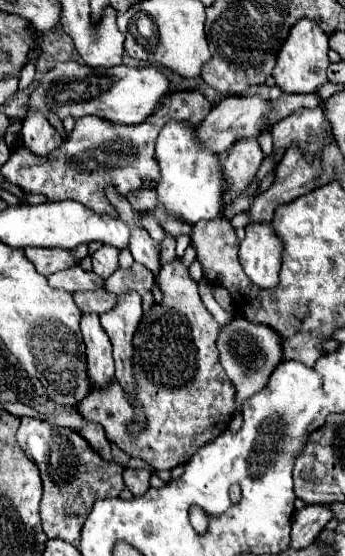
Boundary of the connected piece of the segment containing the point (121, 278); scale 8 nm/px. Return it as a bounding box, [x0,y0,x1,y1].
[105,262,155,310]

